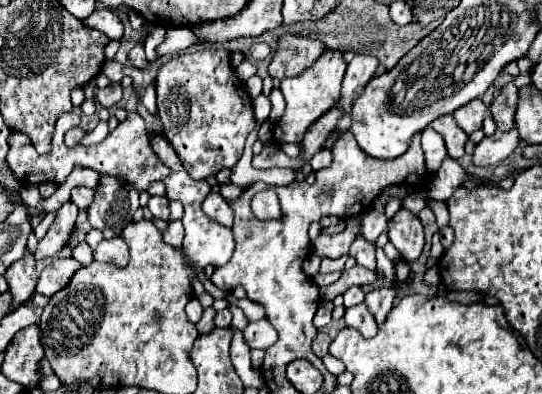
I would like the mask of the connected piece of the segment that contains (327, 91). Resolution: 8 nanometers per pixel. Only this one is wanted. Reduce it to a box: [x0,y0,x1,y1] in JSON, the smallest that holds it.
[274,51,346,145]

